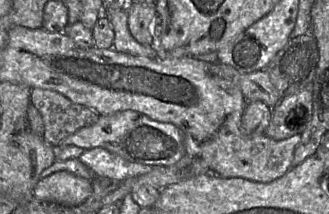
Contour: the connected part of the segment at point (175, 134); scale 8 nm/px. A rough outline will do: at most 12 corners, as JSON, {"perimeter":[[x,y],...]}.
{"perimeter":[[132,110],[100,115],[60,144],[128,161],[173,165],[186,154],[176,125]]}

